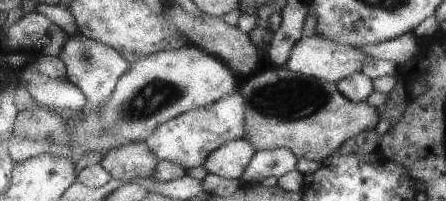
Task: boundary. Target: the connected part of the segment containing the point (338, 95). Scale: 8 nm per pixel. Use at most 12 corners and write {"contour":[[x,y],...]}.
{"contour":[[275,66],[243,80],[246,136],[322,161],[381,120],[338,84]]}

